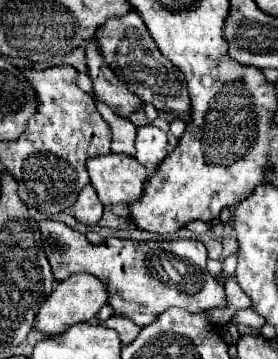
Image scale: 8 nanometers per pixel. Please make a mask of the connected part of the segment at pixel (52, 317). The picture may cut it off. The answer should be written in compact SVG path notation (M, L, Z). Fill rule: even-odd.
M76 274L70 276L68 280L62 280L56 290L52 292L52 296L42 304L34 328L44 332L46 336L56 336L62 334L64 330L68 330L70 326L78 324L78 322L90 322L96 318L96 314L100 312L100 308L106 304L108 300L108 290L102 284L102 280L94 278L92 274Z

